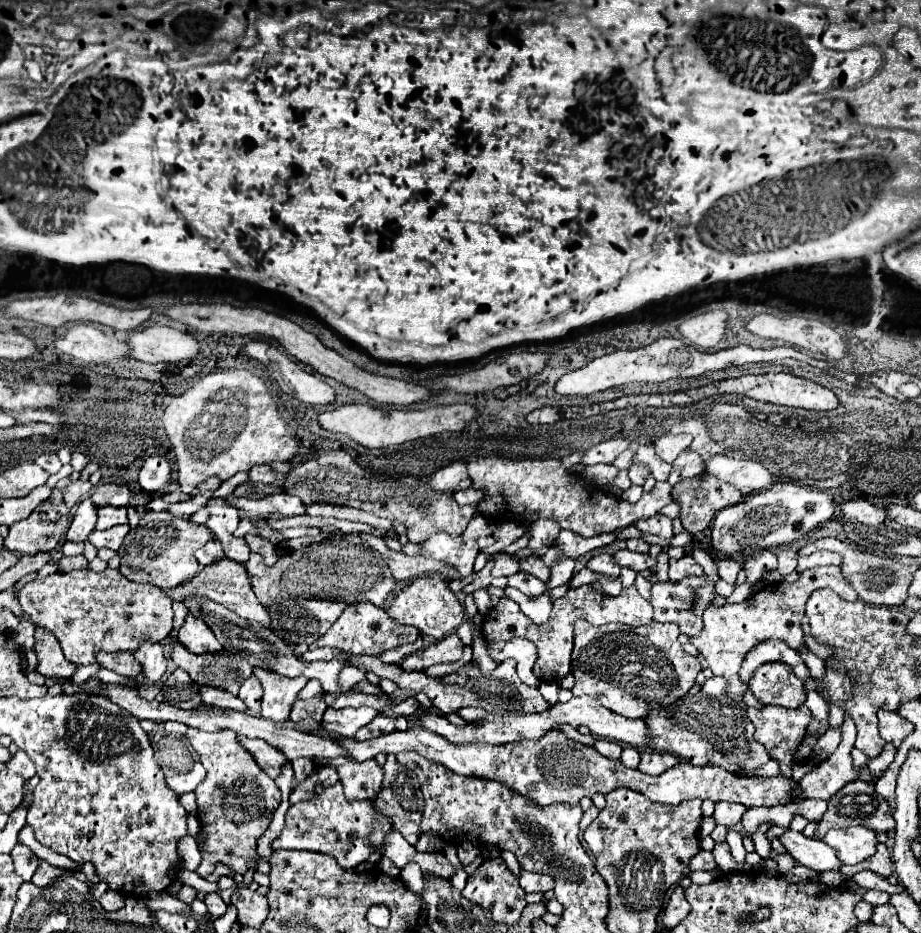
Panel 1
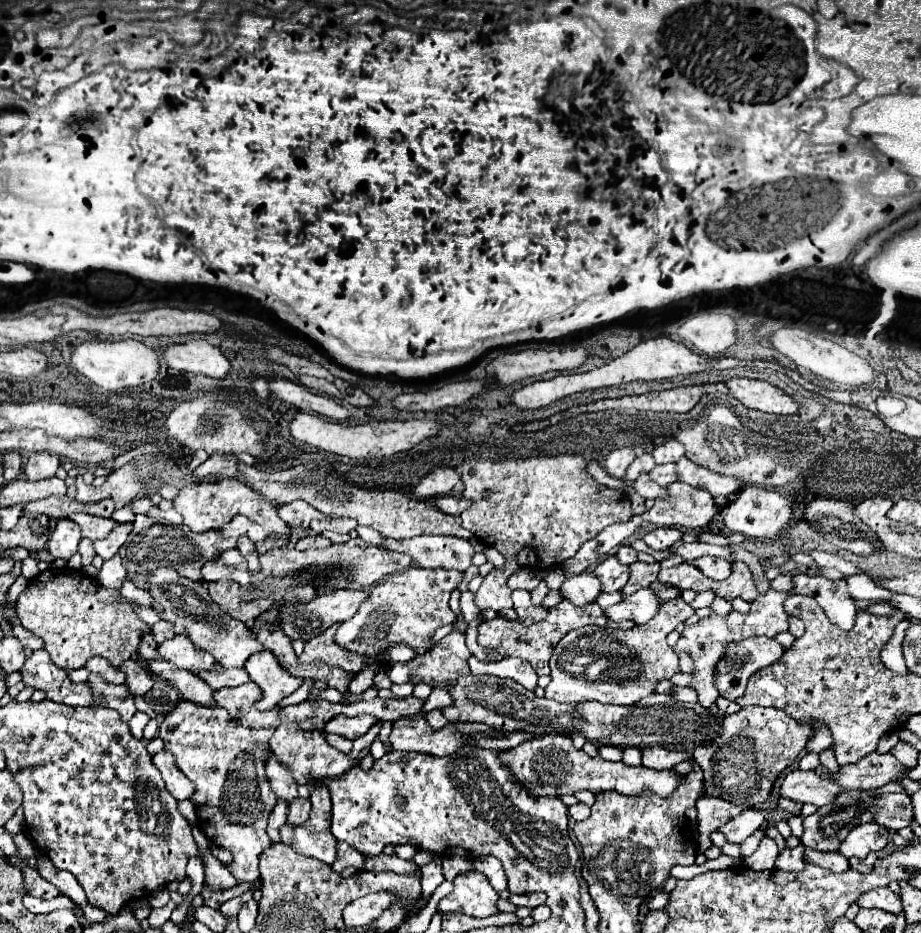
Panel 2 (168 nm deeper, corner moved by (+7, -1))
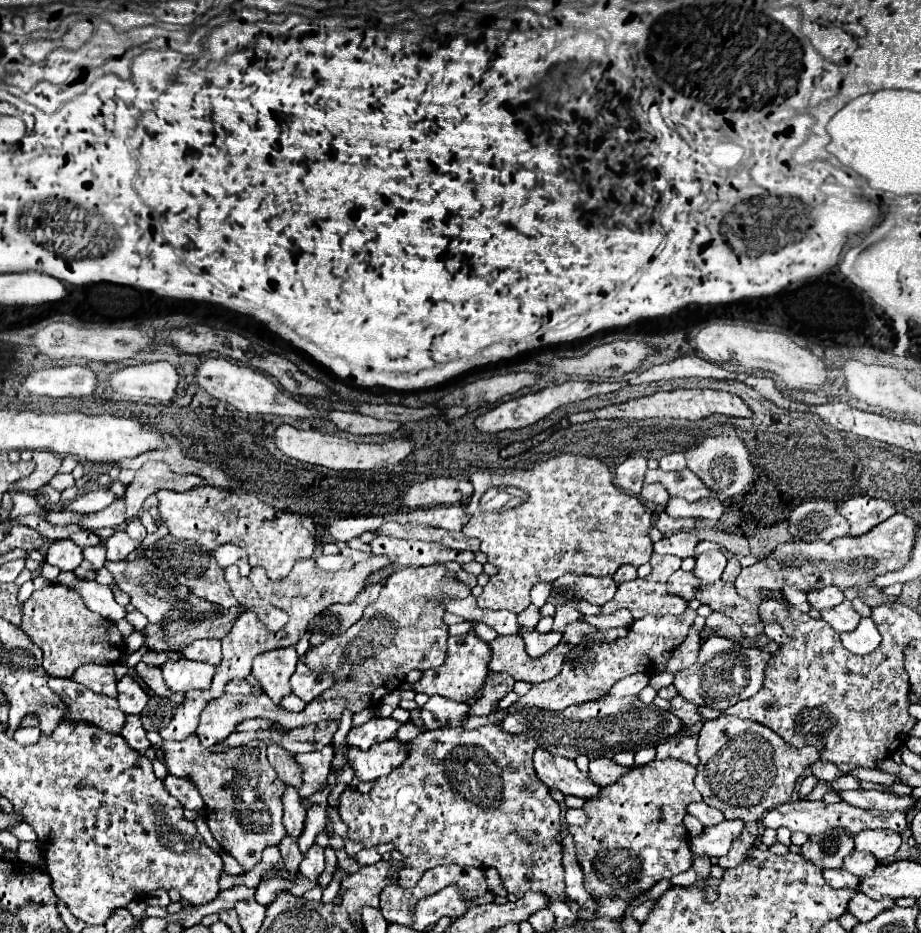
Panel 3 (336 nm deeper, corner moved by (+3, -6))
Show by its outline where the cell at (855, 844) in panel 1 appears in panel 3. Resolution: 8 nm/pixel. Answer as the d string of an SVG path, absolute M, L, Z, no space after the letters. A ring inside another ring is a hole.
M860 832L854 838L854 846L858 852L870 852L874 854L880 862L894 856L894 852L900 848L902 838L896 832Z

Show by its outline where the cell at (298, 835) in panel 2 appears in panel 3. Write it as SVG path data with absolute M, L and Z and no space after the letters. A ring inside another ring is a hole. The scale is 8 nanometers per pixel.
M314 844L300 864L300 874L306 876L308 880L318 880L322 870L324 870L324 848Z

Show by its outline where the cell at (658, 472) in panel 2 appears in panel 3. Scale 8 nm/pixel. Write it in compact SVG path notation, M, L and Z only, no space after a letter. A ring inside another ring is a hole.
M644 484L640 496L642 496L644 502L654 504L654 506L658 506L658 508L664 508L666 502L668 502L666 488L662 488L662 484Z

